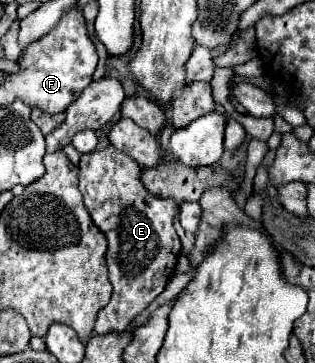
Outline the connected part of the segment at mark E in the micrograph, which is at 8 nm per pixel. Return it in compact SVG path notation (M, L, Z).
M111 145L83 155L79 167L79 189L83 193L85 207L109 243L107 269L113 295L97 313L95 333L123 331L163 291L175 271L181 243L173 221L179 207L173 199L161 199L145 191L139 181L141 167Z

